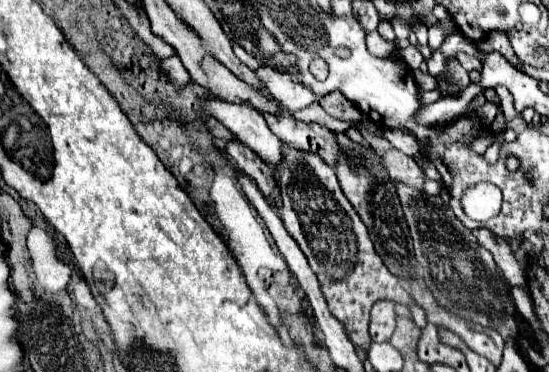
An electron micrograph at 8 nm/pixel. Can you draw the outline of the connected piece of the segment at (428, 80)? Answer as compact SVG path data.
M420 69L413 70L414 79L419 87L424 91L431 91L438 87L437 79L432 76L430 73L424 74Z

